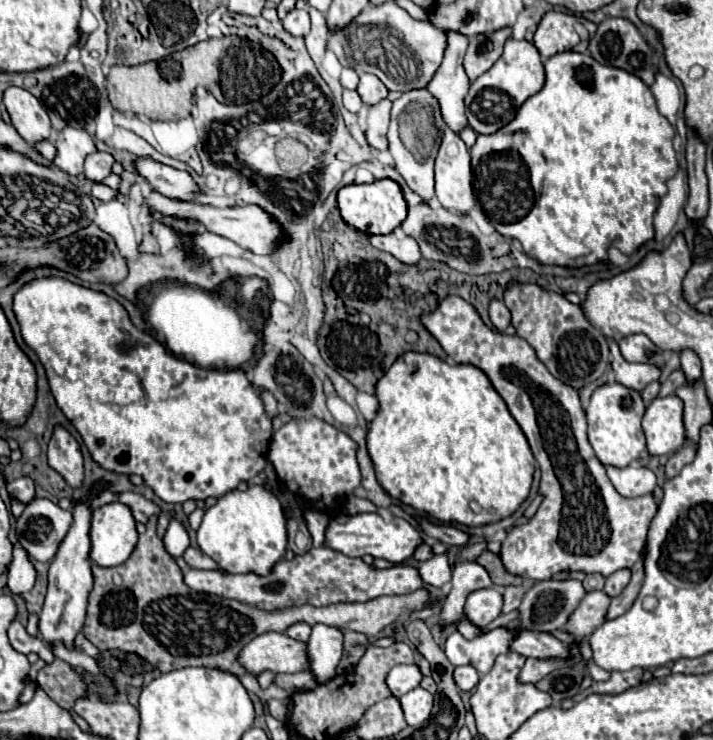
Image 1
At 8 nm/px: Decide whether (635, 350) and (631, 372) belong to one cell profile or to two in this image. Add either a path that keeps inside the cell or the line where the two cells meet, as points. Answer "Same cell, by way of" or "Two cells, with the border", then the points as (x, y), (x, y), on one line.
Two cells, with the border (618, 342), (621, 350), (621, 355), (627, 361), (633, 363), (648, 363), (649, 365), (653, 365), (653, 367), (657, 367), (658, 370), (662, 370)

